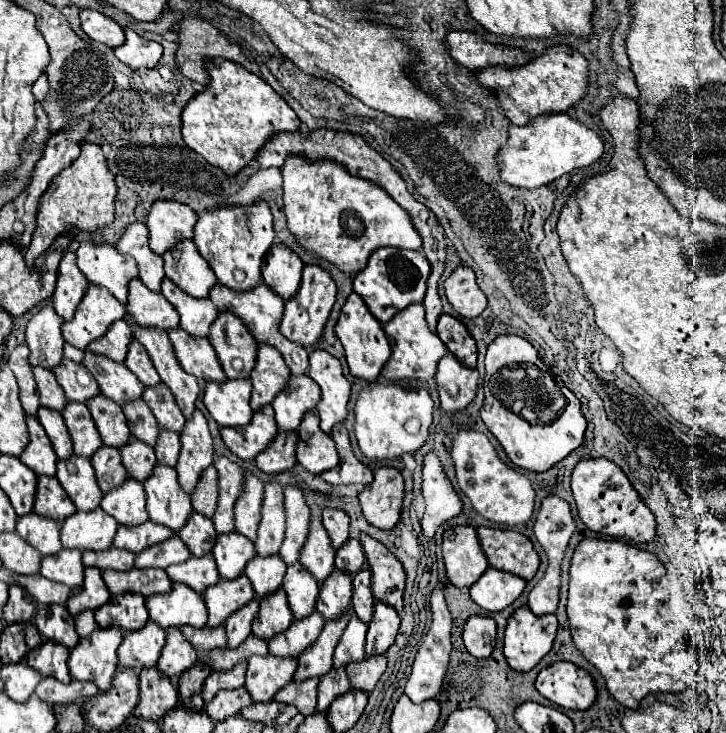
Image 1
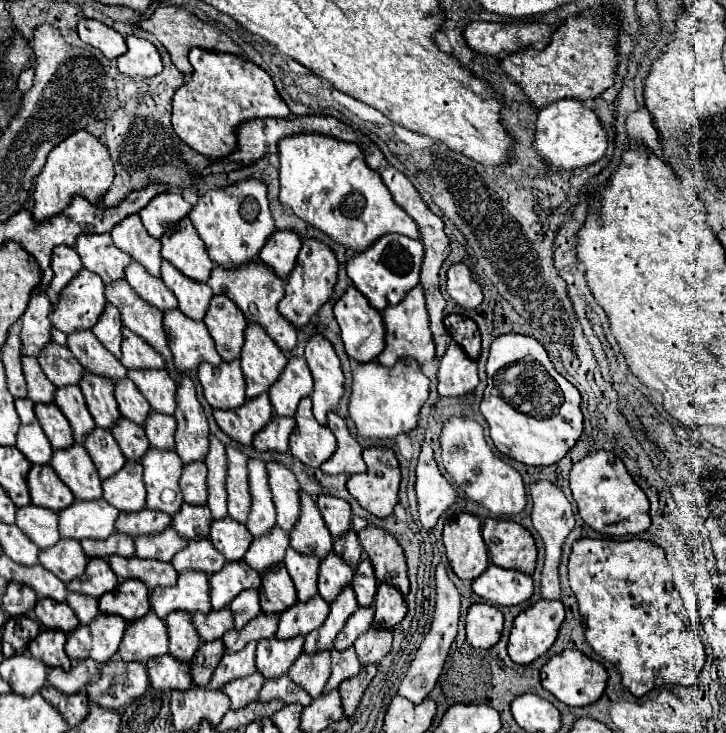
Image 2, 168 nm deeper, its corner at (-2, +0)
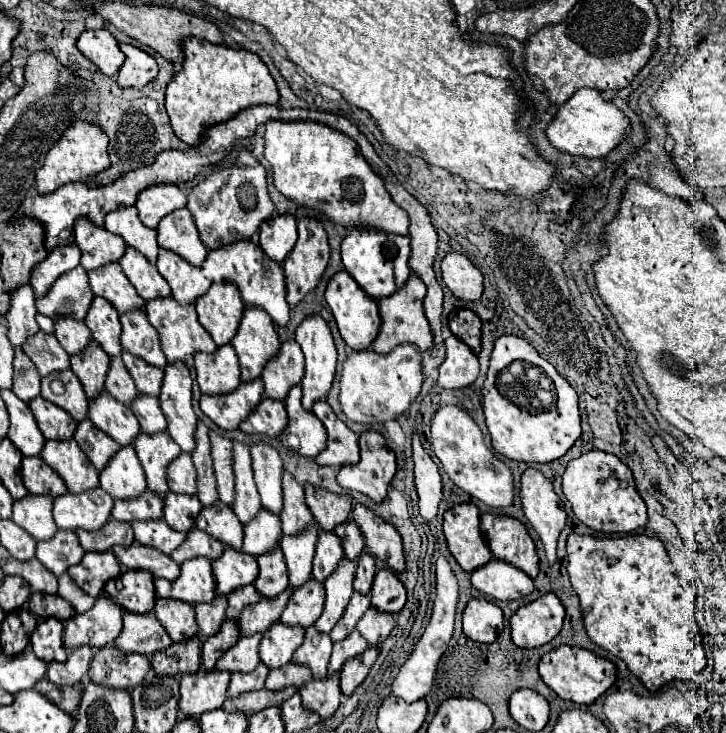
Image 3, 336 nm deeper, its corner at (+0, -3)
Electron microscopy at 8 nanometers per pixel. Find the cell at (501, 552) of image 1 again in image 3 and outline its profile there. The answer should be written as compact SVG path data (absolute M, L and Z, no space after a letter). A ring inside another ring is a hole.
M484 513L480 517L480 529L496 559L516 565L532 579L538 575L540 559L534 541L518 519L508 515Z

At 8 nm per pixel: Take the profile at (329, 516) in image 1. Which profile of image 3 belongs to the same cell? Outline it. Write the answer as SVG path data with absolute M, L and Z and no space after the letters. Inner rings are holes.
M310 483L304 485L304 491L306 491L306 505L310 507L316 523L324 531L332 531L338 523L350 517L350 511L352 511L350 495L338 495L338 493L314 487Z

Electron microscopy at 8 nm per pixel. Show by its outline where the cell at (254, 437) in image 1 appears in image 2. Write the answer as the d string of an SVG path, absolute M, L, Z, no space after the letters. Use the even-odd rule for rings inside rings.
M260 394L236 410L214 410L220 430L242 446L252 446L252 440L268 420L272 420L272 404L268 394Z

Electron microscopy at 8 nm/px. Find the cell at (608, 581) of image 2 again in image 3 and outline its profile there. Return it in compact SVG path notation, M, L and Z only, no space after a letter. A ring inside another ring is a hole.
M570 533L568 573L580 597L588 637L620 657L648 691L654 693L674 679L694 679L704 669L706 657L696 621L698 589L674 571L660 539L648 535L598 539Z

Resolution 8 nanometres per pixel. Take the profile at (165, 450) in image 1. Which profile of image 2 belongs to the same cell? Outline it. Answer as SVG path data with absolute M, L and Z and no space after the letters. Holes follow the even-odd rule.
M150 412L144 424L146 436L156 450L174 450L174 434L176 434L176 420L166 414Z

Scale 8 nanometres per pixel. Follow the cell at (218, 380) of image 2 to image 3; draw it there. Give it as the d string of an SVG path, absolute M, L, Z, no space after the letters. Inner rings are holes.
M222 345L214 353L194 355L196 379L206 395L230 393L240 385L240 365L232 345Z

